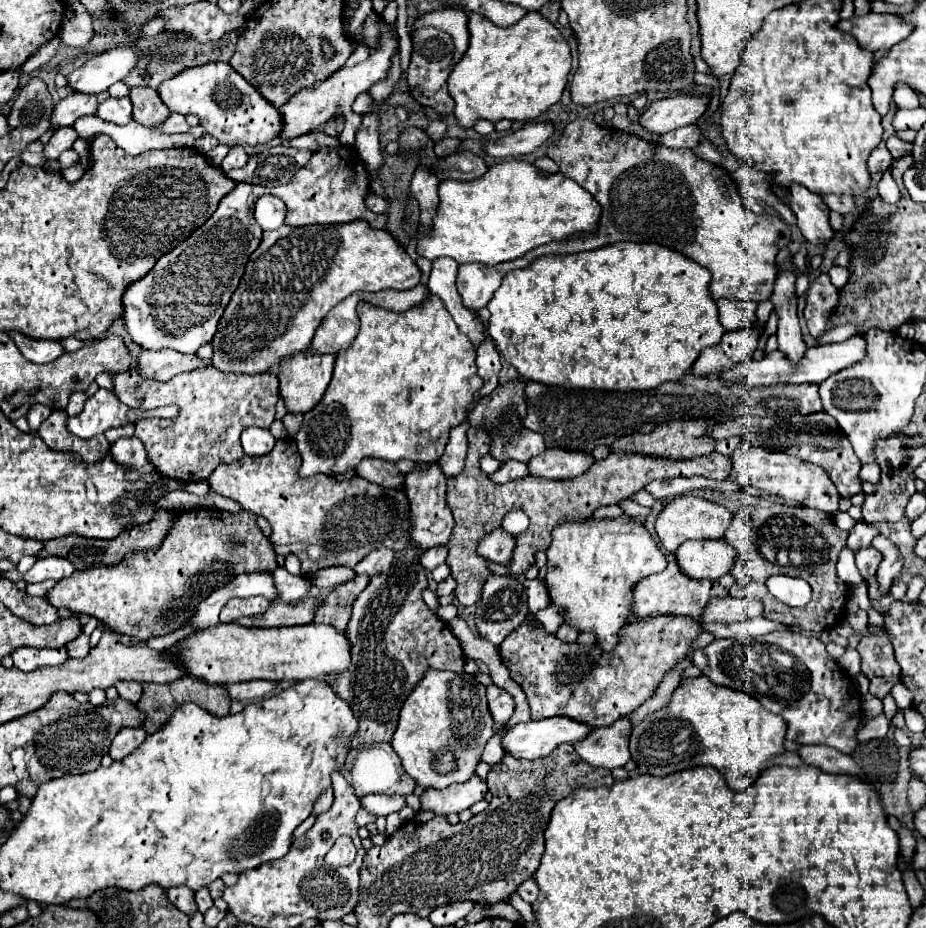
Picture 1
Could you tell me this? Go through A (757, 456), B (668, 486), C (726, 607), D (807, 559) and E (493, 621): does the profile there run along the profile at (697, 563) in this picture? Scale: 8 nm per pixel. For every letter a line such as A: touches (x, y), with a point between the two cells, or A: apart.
A: apart
B: apart
C: apart
D: touches (733, 549)
E: apart

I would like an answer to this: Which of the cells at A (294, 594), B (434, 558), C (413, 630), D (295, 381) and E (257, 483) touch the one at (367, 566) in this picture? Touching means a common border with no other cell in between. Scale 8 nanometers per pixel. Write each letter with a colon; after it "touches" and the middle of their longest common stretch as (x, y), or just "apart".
A: apart
B: apart
C: touches (387, 570)
D: apart
E: touches (371, 552)

